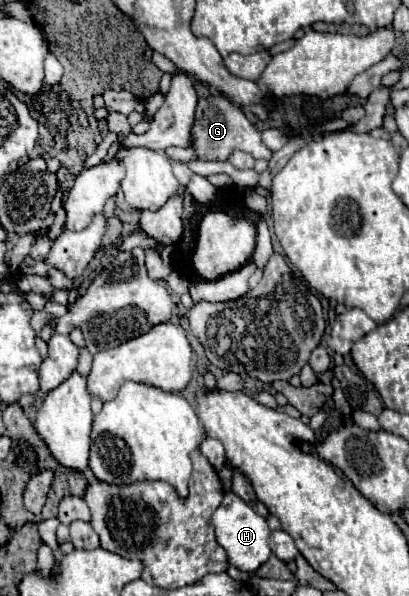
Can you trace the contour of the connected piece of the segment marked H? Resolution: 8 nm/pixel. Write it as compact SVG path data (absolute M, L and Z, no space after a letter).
M232 490L224 494L222 504L218 506L218 510L212 514L212 524L216 528L216 540L218 544L226 550L228 554L228 562L232 566L236 566L242 572L256 572L272 554L270 550L270 528L266 518L262 518L260 514L256 514L252 510L252 506L248 502L244 502L238 494L234 494Z

